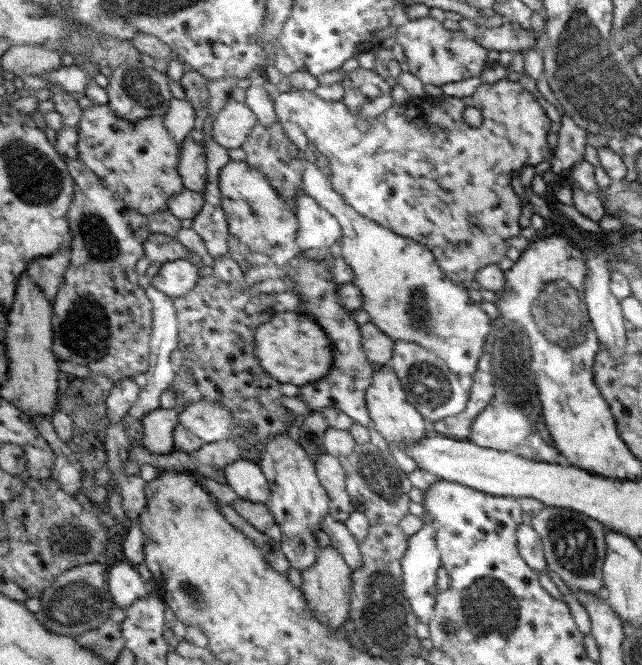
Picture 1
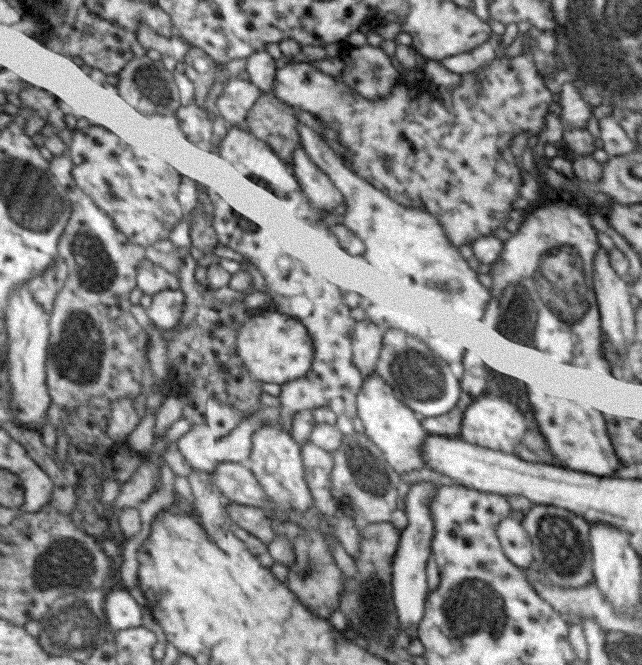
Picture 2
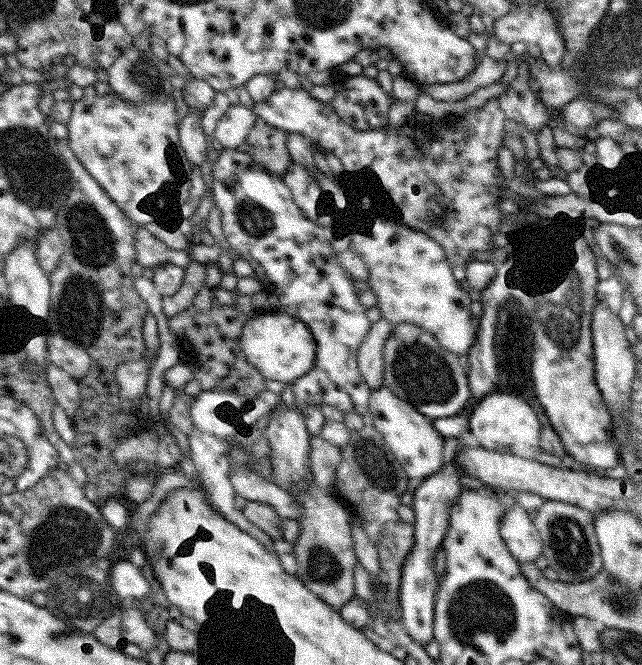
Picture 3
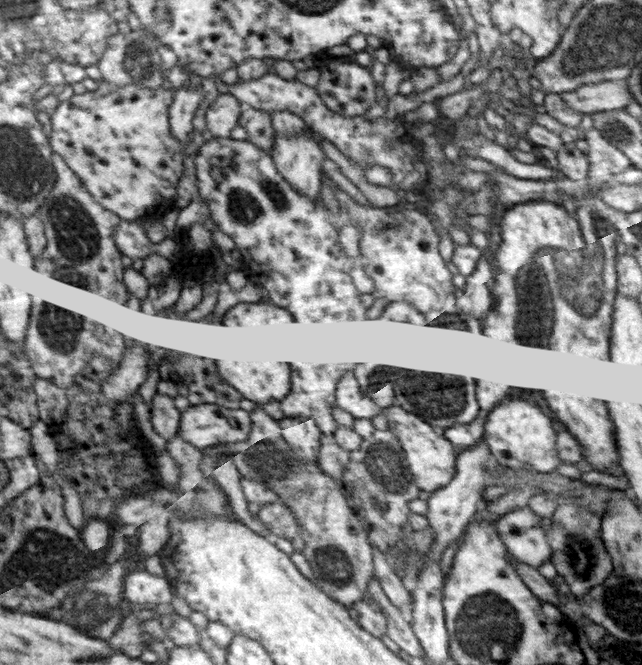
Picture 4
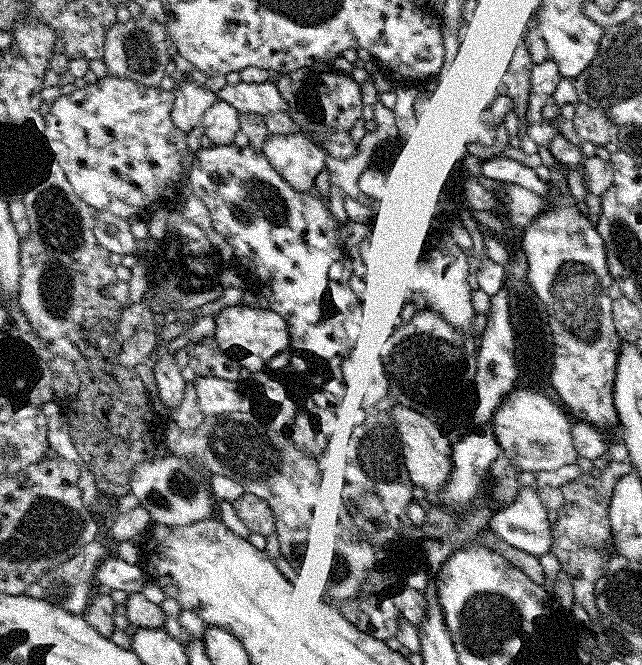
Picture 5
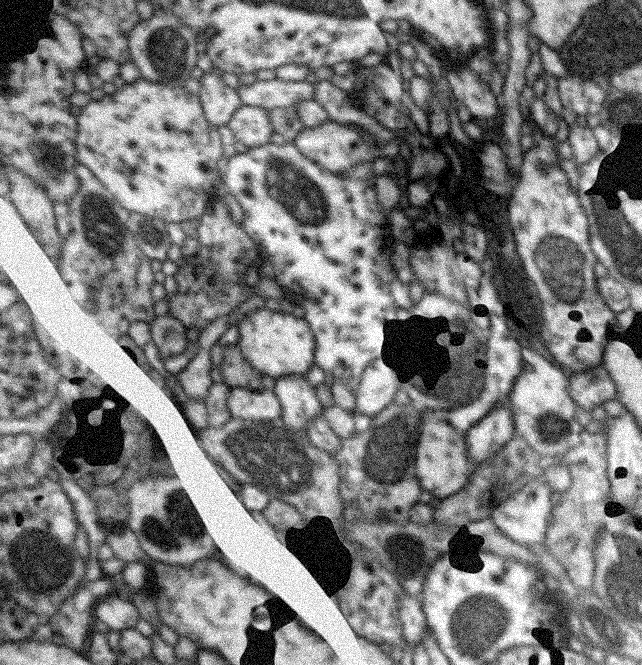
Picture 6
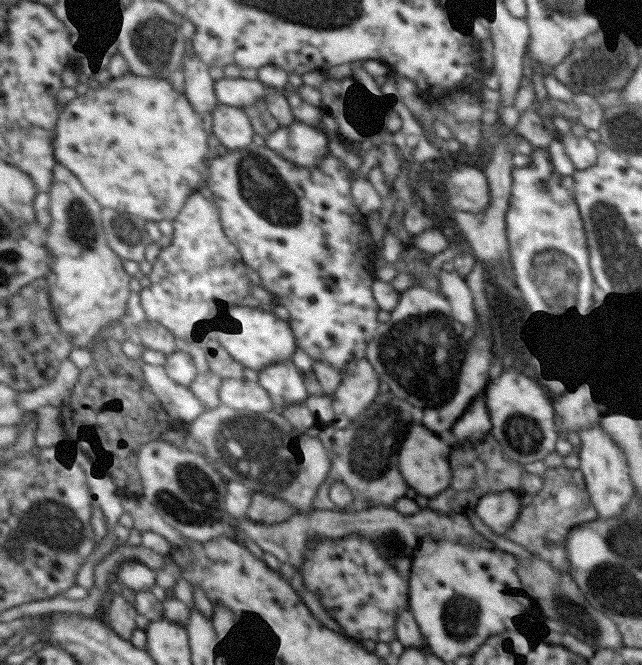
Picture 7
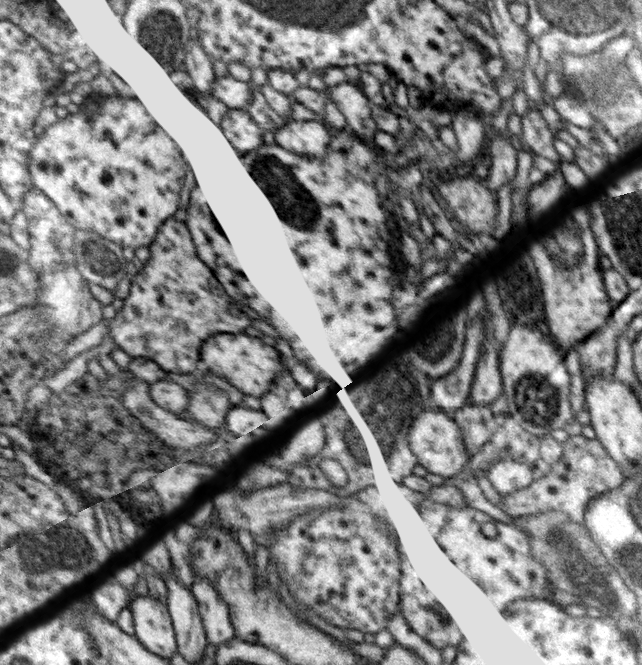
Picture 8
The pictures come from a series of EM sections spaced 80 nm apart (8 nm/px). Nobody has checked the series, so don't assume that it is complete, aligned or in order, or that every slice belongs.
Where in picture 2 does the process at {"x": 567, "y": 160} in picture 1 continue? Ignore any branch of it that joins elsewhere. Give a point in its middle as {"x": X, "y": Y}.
{"x": 574, "y": 113}

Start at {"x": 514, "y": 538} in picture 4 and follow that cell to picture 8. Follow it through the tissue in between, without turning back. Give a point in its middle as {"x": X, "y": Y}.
{"x": 507, "y": 477}

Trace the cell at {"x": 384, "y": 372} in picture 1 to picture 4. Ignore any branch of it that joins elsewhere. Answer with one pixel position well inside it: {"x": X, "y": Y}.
{"x": 430, "y": 458}

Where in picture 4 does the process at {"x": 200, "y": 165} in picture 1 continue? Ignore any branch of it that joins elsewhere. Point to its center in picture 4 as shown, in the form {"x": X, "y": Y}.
{"x": 182, "y": 111}

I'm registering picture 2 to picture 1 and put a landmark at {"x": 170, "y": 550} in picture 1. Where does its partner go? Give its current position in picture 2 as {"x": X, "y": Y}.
{"x": 165, "y": 580}

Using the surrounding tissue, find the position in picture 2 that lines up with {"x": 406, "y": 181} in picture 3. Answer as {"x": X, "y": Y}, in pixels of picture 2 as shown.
{"x": 410, "y": 154}

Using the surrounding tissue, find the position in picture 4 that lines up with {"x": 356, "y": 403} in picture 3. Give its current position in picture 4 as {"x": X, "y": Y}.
{"x": 367, "y": 414}

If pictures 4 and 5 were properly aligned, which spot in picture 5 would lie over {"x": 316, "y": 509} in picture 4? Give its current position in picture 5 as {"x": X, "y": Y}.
{"x": 294, "y": 501}

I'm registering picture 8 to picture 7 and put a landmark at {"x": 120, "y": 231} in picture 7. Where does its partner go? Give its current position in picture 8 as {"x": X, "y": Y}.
{"x": 99, "y": 261}

